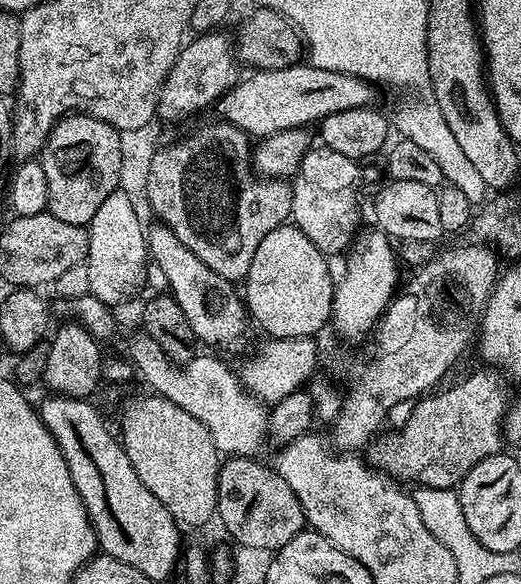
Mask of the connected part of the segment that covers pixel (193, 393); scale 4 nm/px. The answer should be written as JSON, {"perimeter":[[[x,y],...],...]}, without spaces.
{"perimeter":[[[143,330],[129,340],[128,359],[136,368],[139,380],[146,384],[150,393],[166,396],[175,406],[179,406],[197,418],[207,428],[217,451],[230,456],[256,457],[261,443],[266,443],[269,430],[269,408],[258,400],[244,384],[236,371],[233,372],[221,360],[213,356],[198,354],[186,364],[176,364],[159,347],[159,342]]]}

